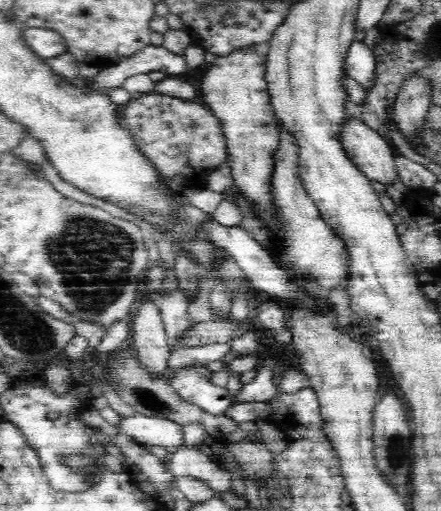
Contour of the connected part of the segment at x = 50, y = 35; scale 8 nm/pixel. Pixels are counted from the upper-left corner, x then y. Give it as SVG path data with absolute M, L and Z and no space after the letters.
M26 27L23 31L23 37L28 42L29 48L38 57L48 59L48 57L56 57L68 51L65 38L54 29L46 27Z

